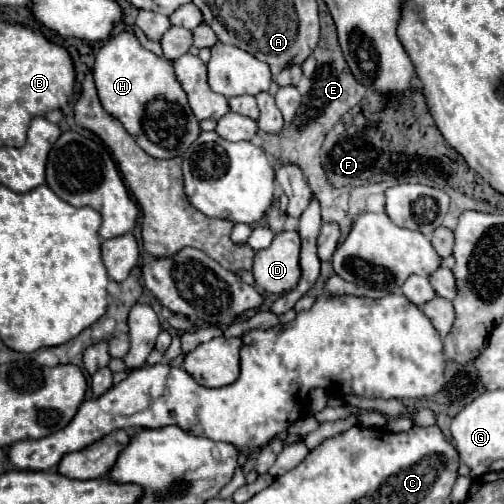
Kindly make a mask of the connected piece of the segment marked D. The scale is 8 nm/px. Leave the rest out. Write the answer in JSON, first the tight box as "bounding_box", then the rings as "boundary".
{"bounding_box":[255,230,301,294],"boundary":[[[295,230],[275,234],[271,246],[255,254],[255,282],[271,294],[291,292],[301,280],[299,250],[301,242]]]}

